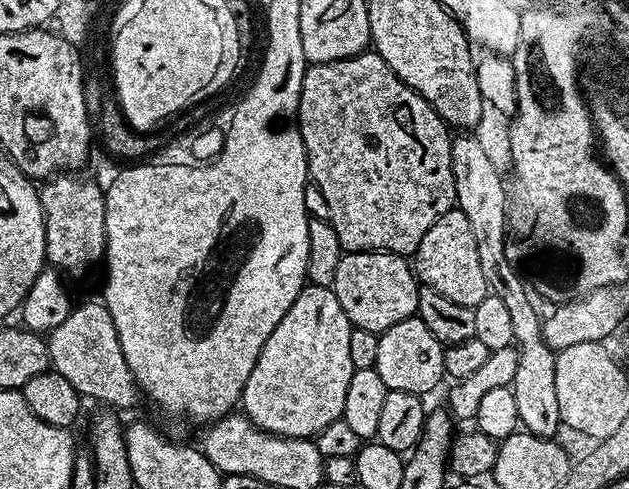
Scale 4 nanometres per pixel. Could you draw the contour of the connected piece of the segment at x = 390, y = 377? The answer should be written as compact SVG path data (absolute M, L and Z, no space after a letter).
M413 315L402 319L402 323L394 323L394 327L379 334L379 338L376 370L378 375L382 375L382 383L386 383L389 390L427 395L440 380L445 380L445 346L434 339L434 335L430 335L430 330L420 317Z

